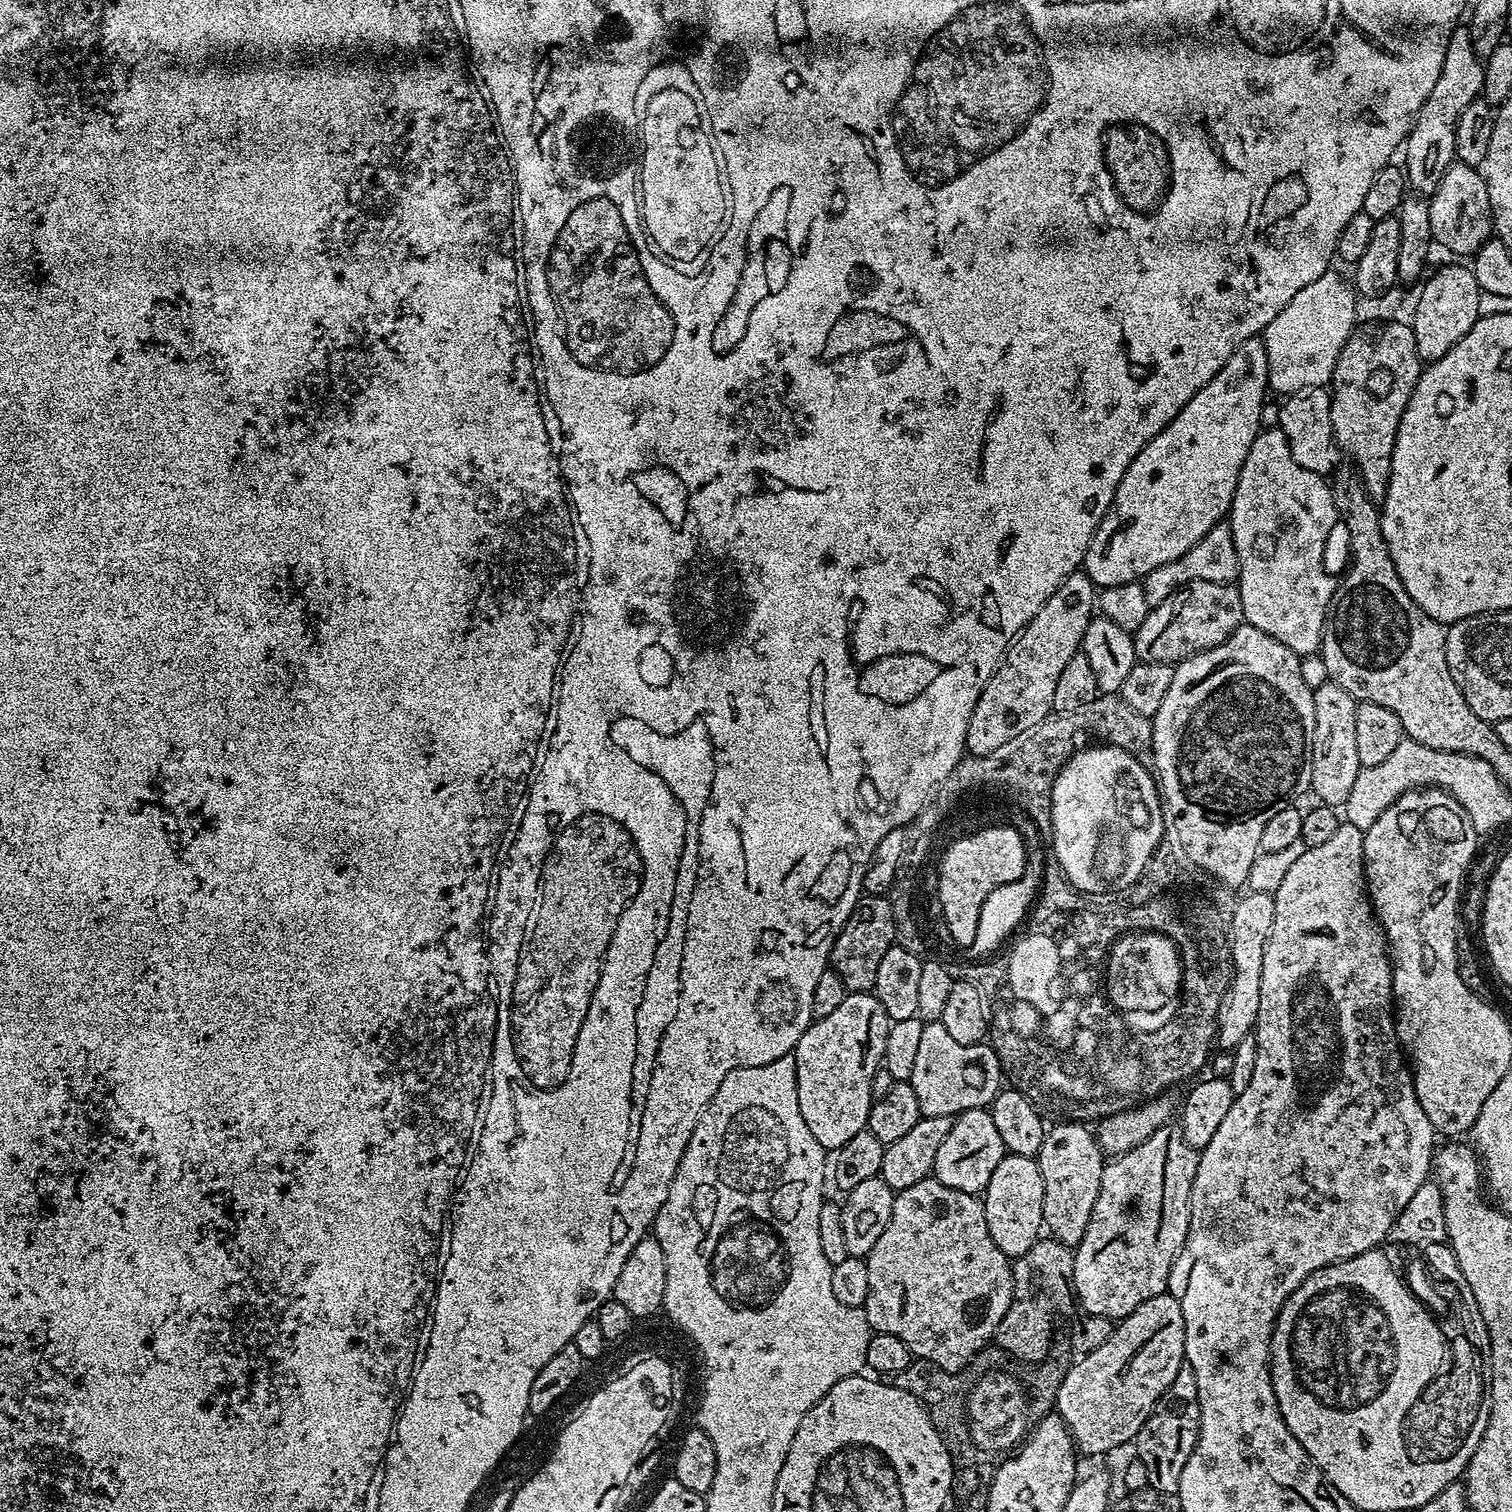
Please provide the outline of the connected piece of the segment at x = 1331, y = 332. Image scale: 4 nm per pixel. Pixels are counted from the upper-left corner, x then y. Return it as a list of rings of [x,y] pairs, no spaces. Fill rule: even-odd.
[[[1329,270],[1314,278],[1310,286],[1298,290],[1298,294],[1294,294],[1294,298],[1282,306],[1278,318],[1274,318],[1274,322],[1270,322],[1270,326],[1266,326],[1262,333],[1268,363],[1268,386],[1273,393],[1281,392],[1281,397],[1287,398],[1298,390],[1306,390],[1306,386],[1322,388],[1331,385],[1338,354],[1358,324],[1356,300],[1358,301],[1358,296],[1353,285],[1349,281],[1347,284],[1336,270]]]

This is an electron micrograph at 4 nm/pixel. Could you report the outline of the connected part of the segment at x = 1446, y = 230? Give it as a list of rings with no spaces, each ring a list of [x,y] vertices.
[[[1454,162],[1446,170],[1438,190],[1427,201],[1429,206],[1430,230],[1433,241],[1444,247],[1446,251],[1453,252],[1456,258],[1471,258],[1487,240],[1493,239],[1492,207],[1490,194],[1486,194],[1486,182],[1480,168],[1471,168],[1465,164]]]

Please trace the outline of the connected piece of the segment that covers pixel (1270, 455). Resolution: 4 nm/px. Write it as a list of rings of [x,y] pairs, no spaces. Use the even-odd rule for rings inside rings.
[[[1278,426],[1263,429],[1254,438],[1250,454],[1246,454],[1246,462],[1242,462],[1232,511],[1228,513],[1226,523],[1232,529],[1232,542],[1240,563],[1238,587],[1244,620],[1270,634],[1270,638],[1278,638],[1282,646],[1301,658],[1307,658],[1311,652],[1319,653],[1324,619],[1328,616],[1328,607],[1332,605],[1338,583],[1337,577],[1332,577],[1324,569],[1328,539],[1338,528],[1338,509],[1331,483],[1325,477],[1314,474],[1314,470],[1305,470],[1294,462],[1286,434],[1282,434]]]

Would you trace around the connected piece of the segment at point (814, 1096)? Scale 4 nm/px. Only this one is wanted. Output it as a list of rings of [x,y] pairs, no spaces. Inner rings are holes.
[[[849,992],[848,997],[827,1018],[813,1019],[794,1049],[796,1081],[798,1082],[798,1110],[810,1126],[810,1134],[826,1150],[835,1150],[850,1142],[854,1134],[865,1131],[868,1112],[872,1108],[872,1079],[874,1070],[881,1067],[889,1026],[886,1009],[872,992]]]

